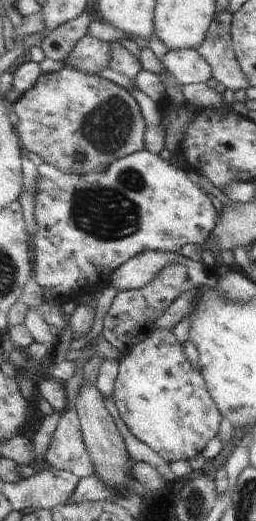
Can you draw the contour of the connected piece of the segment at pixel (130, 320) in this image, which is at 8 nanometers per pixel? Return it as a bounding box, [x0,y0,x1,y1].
[102,265,194,355]

